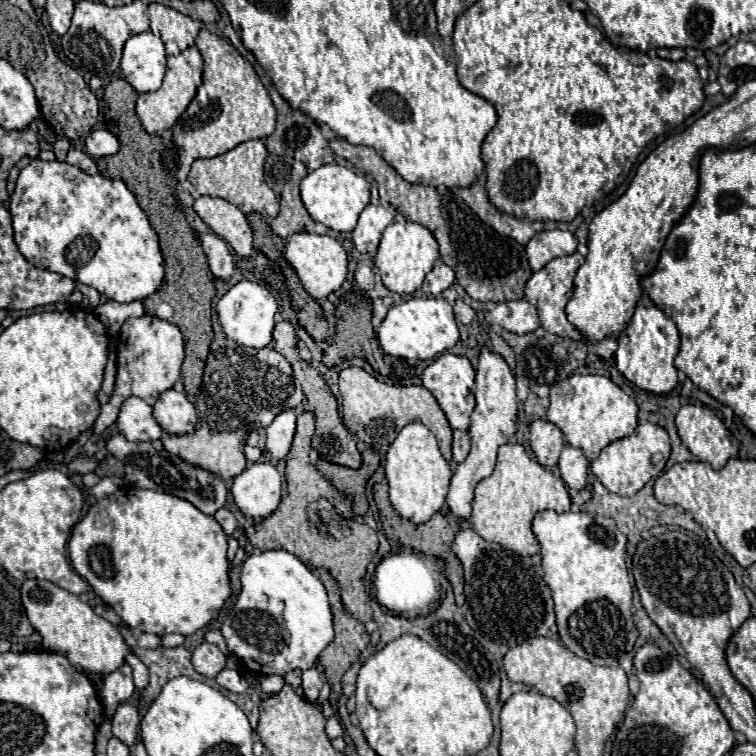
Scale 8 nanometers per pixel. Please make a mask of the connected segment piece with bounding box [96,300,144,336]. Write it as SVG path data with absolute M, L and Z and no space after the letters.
M108 300L108 302L110 304L100 304L96 308L96 316L106 326L110 336L116 336L120 332L126 318L132 318L132 316L138 318L138 316L144 314L144 306L142 306L140 300L130 302L130 304L120 304L120 302L114 302L114 300Z

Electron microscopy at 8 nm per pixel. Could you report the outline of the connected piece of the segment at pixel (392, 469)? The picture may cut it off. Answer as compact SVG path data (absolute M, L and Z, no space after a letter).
M412 422L400 430L396 440L388 448L386 478L390 484L390 502L394 510L402 518L414 524L422 524L428 522L430 516L444 506L452 470L440 454L436 436L424 424Z

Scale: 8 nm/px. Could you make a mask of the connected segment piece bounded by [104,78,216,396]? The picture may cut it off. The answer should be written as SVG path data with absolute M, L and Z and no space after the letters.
M114 78L106 90L104 90L104 104L106 104L105 116L113 121L118 128L116 136L120 142L120 149L116 154L106 157L106 174L111 178L111 170L115 170L114 177L122 178L128 190L136 194L136 200L140 202L140 208L148 214L148 220L152 222L152 228L156 230L160 238L160 248L164 254L164 286L150 298L144 300L144 306L152 312L158 302L166 302L174 308L174 314L170 322L180 328L180 332L186 338L186 358L182 366L182 382L188 396L198 394L202 384L202 372L204 362L208 356L208 346L212 342L212 324L210 324L210 302L216 294L214 278L210 274L210 268L206 264L206 256L200 246L198 234L188 226L184 212L174 198L172 190L172 178L164 172L160 154L156 152L150 134L142 128L140 120L136 118L134 106L136 106L138 92L124 80Z

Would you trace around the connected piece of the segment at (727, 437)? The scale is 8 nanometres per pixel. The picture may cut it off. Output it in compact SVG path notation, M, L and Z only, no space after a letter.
M682 406L676 414L676 428L688 450L714 470L720 470L738 452L734 436L710 408Z

